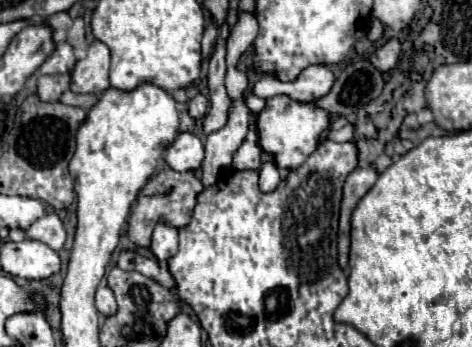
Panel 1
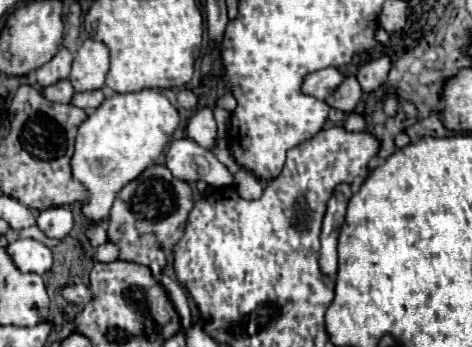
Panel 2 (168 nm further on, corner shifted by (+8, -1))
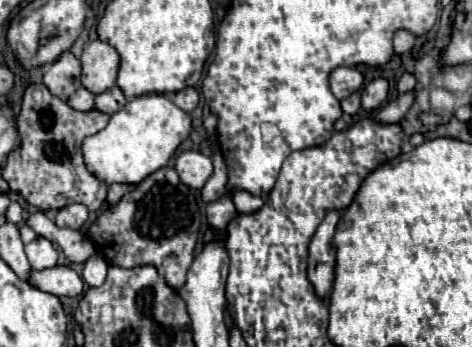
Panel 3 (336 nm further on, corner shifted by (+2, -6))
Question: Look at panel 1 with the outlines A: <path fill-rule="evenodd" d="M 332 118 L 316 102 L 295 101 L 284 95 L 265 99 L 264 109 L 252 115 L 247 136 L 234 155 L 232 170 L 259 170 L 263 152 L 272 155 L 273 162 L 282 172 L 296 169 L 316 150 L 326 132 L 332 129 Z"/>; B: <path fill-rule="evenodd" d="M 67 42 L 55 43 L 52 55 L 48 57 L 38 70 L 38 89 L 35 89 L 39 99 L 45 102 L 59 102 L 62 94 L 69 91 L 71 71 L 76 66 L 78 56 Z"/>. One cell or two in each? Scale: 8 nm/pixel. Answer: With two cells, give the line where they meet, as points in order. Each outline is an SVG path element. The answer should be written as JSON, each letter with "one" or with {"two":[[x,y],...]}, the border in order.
{"A":{"two":[[257,114],[255,116],[255,131],[257,133],[257,144],[262,152]]},"B":{"two":[[70,74],[65,72],[53,75],[38,75]]}}

